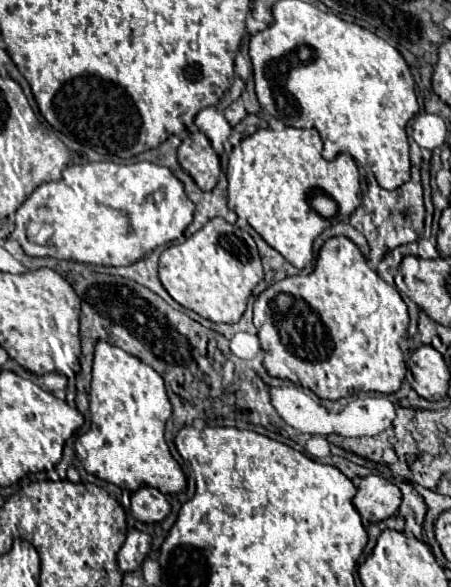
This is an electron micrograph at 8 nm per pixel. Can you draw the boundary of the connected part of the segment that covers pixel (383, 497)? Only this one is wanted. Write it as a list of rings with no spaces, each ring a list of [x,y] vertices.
[[[366,476],[354,496],[354,506],[368,522],[382,522],[398,512],[402,492],[382,476]]]

